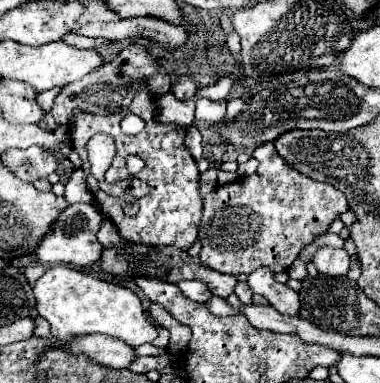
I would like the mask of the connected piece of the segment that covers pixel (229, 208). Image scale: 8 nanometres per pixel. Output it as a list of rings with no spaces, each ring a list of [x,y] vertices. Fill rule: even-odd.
[[[262,143],[254,149],[254,157],[260,161],[258,171],[254,175],[242,177],[230,185],[220,185],[204,197],[202,221],[198,239],[202,243],[200,263],[228,275],[250,273],[256,267],[268,267],[272,273],[288,271],[300,251],[318,235],[328,231],[328,225],[344,211],[348,211],[348,201],[344,193],[332,187],[330,183],[314,181],[292,165],[288,165],[276,151],[274,143]]]

